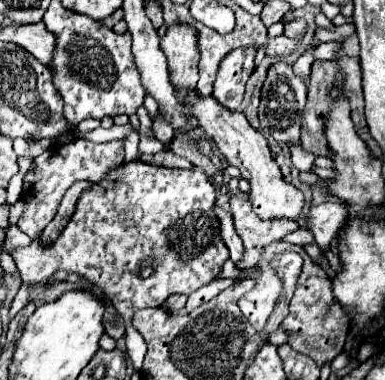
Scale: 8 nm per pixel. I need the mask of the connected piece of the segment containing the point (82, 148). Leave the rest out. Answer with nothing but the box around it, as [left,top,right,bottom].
[18,139,124,239]

